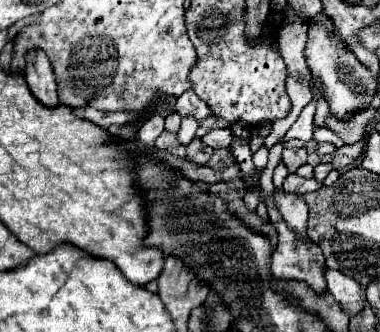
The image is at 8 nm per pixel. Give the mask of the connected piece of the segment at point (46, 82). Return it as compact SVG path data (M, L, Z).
M31 48L25 56L27 66L25 66L25 80L29 84L29 90L33 96L43 104L43 106L57 106L57 84L55 84L55 74L53 68L45 56L43 50Z

